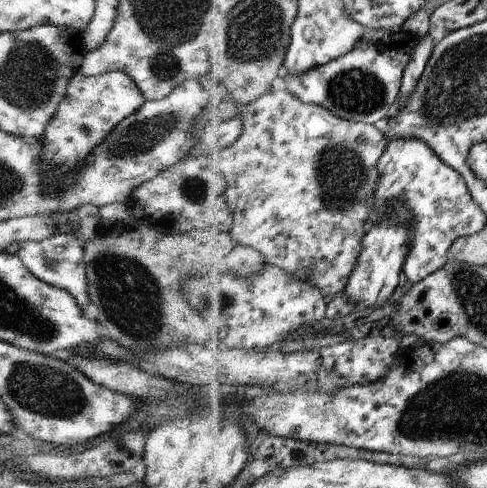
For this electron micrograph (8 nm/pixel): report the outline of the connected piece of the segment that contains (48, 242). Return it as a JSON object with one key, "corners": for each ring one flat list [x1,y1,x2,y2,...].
{"corners":[[52,234,39,241,25,240,19,243,19,250,16,254,35,277,50,286,57,286,68,291,83,311,90,312,91,303,84,262,85,250,77,234,75,236,73,234]]}

